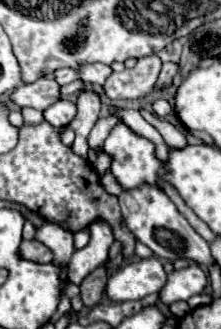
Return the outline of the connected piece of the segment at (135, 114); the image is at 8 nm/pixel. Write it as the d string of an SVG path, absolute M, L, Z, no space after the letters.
M116 109L114 113L118 113L122 117L122 121L126 125L130 125L130 129L134 129L136 133L142 133L142 137L154 141L158 145L158 153L162 153L162 157L166 157L166 143L162 139L162 135L158 133L156 127L152 127L142 115L140 111L134 111L134 109Z

